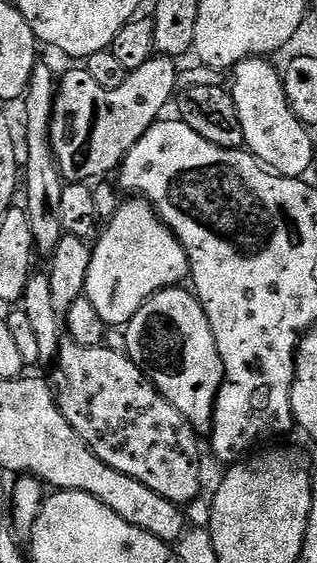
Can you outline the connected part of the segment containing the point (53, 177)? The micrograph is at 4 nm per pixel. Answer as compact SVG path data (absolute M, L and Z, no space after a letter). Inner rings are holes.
M37 65L31 74L27 93L21 106L27 114L27 163L22 164L21 191L27 194L25 210L29 217L29 225L33 228L35 251L49 257L57 249L57 241L65 234L61 225L61 193L65 186L63 174L55 160L51 148L51 114L55 104L57 75L49 68Z

